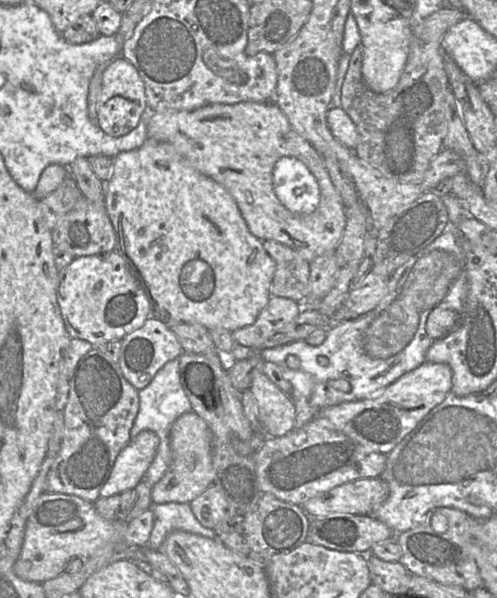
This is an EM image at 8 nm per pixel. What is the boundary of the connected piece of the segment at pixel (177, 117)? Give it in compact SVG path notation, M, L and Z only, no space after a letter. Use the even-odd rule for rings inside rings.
M272 102L210 104L191 111L149 112L149 141L171 145L200 173L221 184L233 197L249 231L261 241L284 244L308 263L335 251L346 227L346 210L334 187L325 162L313 145L290 125L282 110Z

